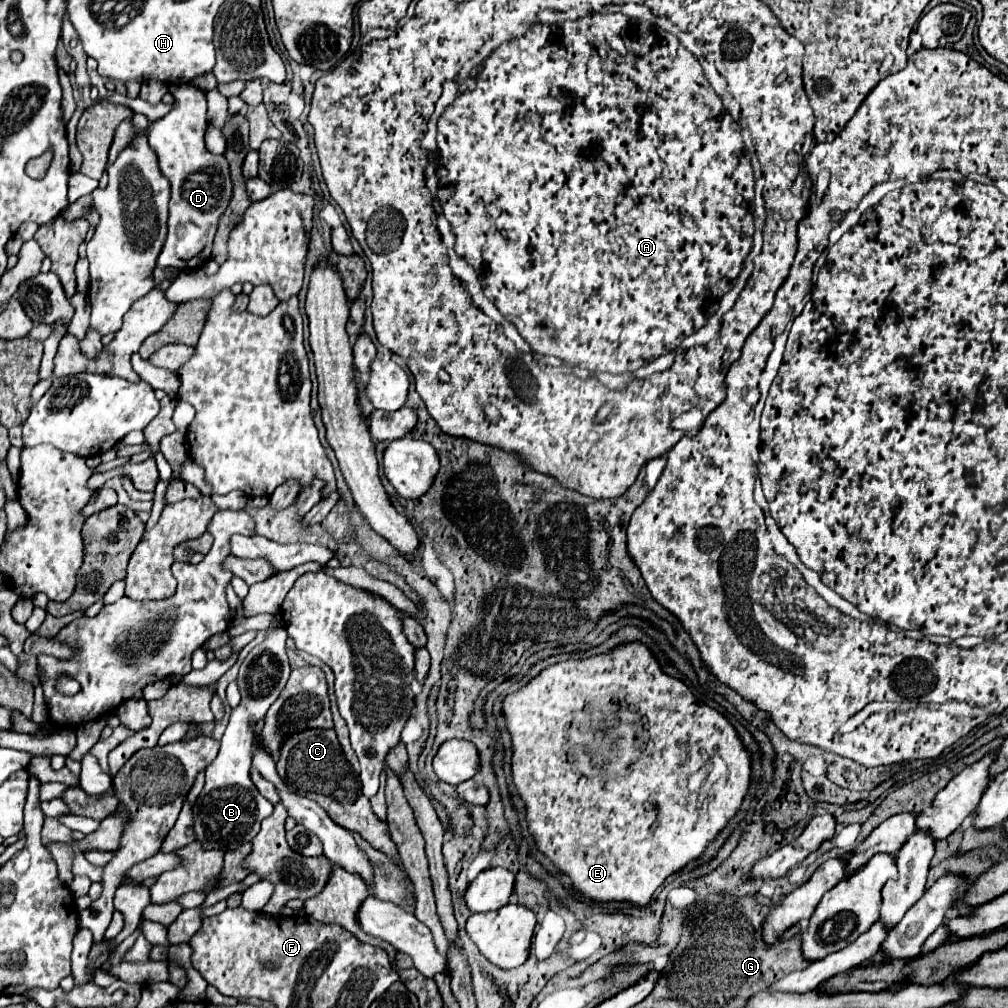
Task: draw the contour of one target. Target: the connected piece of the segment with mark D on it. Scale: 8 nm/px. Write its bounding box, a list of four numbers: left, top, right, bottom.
[148,83,232,269]

